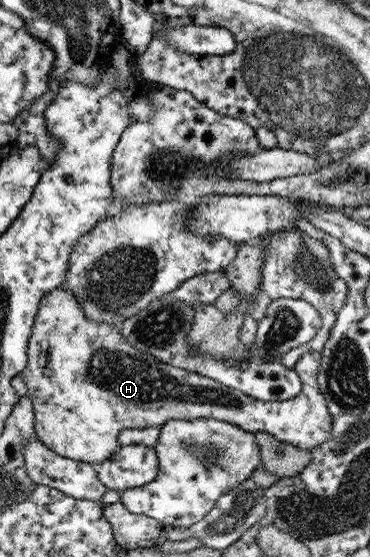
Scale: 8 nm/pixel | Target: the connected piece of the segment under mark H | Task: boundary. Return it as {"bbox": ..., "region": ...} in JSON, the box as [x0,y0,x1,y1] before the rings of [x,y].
{"bbox":[20,287,333,466],"region":[[[59,287],[56,290],[52,290],[48,295],[45,295],[44,299],[41,299],[40,310],[37,311],[36,321],[33,323],[32,327],[32,337],[30,338],[28,349],[28,365],[21,371],[20,376],[21,379],[25,381],[28,389],[27,394],[35,405],[36,437],[45,446],[49,447],[50,450],[57,452],[59,455],[96,466],[98,463],[109,460],[109,457],[116,451],[121,430],[124,430],[125,428],[159,427],[161,424],[165,423],[165,421],[169,421],[169,419],[189,420],[201,419],[208,416],[211,419],[223,420],[237,427],[241,427],[241,429],[245,429],[245,431],[253,433],[267,432],[274,437],[277,437],[282,443],[297,446],[303,450],[312,450],[317,446],[322,446],[322,444],[325,441],[328,441],[333,434],[333,415],[329,412],[327,402],[325,402],[325,396],[320,393],[320,387],[316,381],[317,374],[319,373],[319,366],[321,366],[321,352],[310,350],[303,354],[292,368],[299,374],[299,378],[301,378],[301,382],[303,382],[301,393],[299,393],[297,397],[288,399],[287,401],[261,401],[261,399],[249,397],[249,395],[245,395],[245,393],[241,393],[241,391],[237,389],[227,387],[211,378],[201,376],[201,374],[193,373],[168,363],[163,363],[161,360],[153,357],[153,355],[135,349],[131,344],[125,342],[125,338],[123,338],[123,335],[121,335],[121,332],[119,332],[117,327],[109,325],[109,323],[105,323],[105,321],[95,323],[93,319],[87,319],[87,317],[85,317],[85,311],[82,310],[80,304],[75,300],[75,297],[70,293],[69,289]]]}

